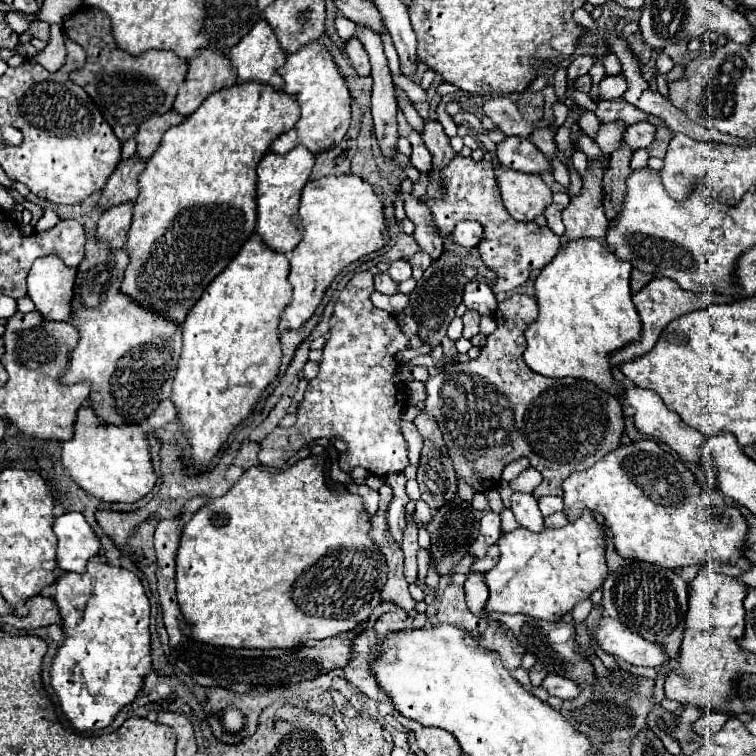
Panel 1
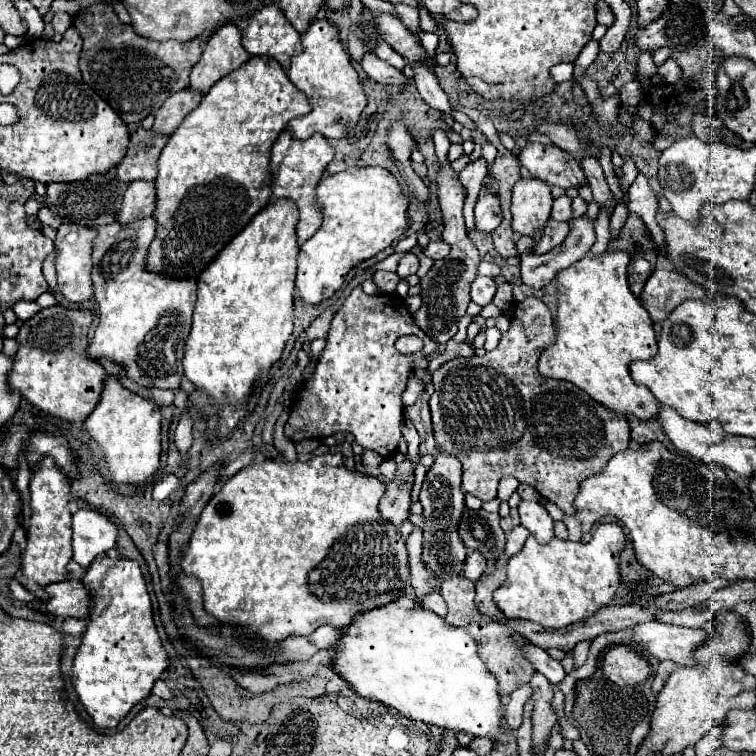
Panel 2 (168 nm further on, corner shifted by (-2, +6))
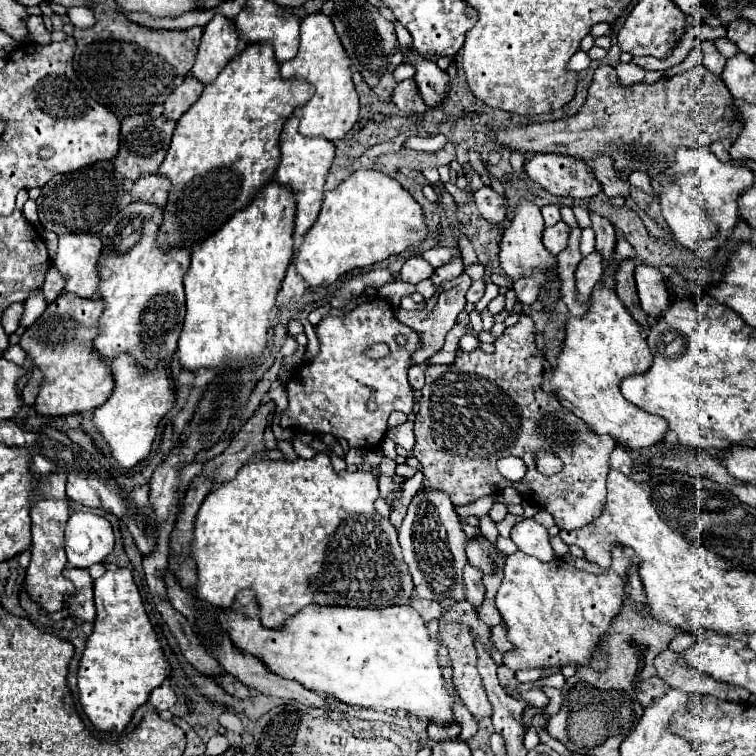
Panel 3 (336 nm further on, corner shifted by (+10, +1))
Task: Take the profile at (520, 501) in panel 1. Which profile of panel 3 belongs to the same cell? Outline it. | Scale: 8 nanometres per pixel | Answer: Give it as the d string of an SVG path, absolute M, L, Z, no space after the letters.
M534 519L518 521L512 527L510 537L526 555L532 555L540 561L550 561L554 557L554 551L548 543L548 531Z

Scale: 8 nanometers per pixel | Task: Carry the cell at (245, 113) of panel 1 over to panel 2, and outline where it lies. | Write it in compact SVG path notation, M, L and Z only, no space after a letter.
M252 56L240 68L218 80L210 92L204 94L200 106L192 110L176 128L158 158L158 198L154 212L154 218L158 220L158 232L148 250L148 270L174 278L198 276L212 262L212 258L242 230L242 224L246 226L254 214L268 206L272 196L272 144L292 118L304 116L308 112L310 104L306 94L290 82L284 68L274 58Z

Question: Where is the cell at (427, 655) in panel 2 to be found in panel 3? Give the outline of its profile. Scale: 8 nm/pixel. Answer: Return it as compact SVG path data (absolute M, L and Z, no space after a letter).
M244 591L236 599L232 611L222 615L222 627L228 633L230 641L246 651L256 655L272 669L272 673L284 679L296 679L306 689L316 693L326 693L336 697L342 703L358 705L364 709L376 711L406 711L416 719L436 723L440 727L454 723L452 703L458 697L458 691L446 689L444 667L438 663L440 643L432 639L424 619L410 605L394 605L386 609L358 609L358 607L304 607L294 619L288 619L286 627L280 631L270 631L260 625L258 605L252 601L252 593Z

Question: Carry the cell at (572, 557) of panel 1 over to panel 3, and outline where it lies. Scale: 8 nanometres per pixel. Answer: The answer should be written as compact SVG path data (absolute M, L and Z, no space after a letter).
M614 547L610 567L598 575L580 571L562 559L552 559L544 563L536 557L524 555L522 551L508 555L504 565L504 581L496 593L496 609L502 615L502 621L508 629L508 639L516 647L516 651L504 655L504 665L512 671L526 667L564 667L570 663L592 663L602 669L604 657L600 655L596 645L600 641L600 635L608 629L612 615L616 615L622 605L622 595L626 589L626 569L630 563L638 563L638 559L628 547Z

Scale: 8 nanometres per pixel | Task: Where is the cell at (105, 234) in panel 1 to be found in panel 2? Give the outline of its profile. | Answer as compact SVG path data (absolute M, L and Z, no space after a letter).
M136 180L128 186L124 194L118 220L122 224L128 224L132 220L152 216L154 210L156 210L156 184L146 180Z

